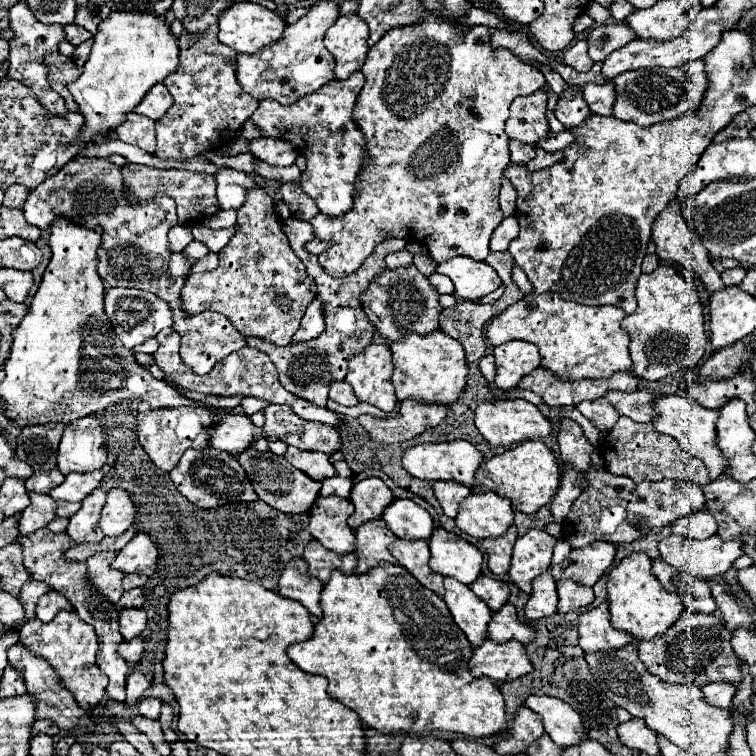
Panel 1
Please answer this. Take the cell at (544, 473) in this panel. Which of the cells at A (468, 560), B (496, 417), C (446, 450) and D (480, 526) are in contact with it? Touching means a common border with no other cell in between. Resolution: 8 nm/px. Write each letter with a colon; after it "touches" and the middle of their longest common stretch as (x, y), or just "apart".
A: apart
B: touches (521, 443)
C: touches (474, 473)
D: touches (498, 495)

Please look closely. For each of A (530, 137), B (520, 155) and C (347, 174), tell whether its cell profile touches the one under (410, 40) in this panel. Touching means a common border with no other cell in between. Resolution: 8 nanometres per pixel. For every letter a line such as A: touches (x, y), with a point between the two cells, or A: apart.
A: touches (509, 110)
B: touches (509, 152)
C: touches (366, 151)

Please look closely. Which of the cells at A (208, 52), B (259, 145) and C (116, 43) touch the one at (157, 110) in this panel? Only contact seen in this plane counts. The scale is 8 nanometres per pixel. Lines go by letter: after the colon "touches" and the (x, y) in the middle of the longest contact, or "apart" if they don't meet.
A: touches (172, 100)
B: apart
C: touches (146, 93)

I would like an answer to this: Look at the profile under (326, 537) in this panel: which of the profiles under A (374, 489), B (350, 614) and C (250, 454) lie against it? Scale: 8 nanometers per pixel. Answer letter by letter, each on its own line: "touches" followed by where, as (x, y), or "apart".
A: touches (350, 514)
B: apart
C: touches (313, 503)

